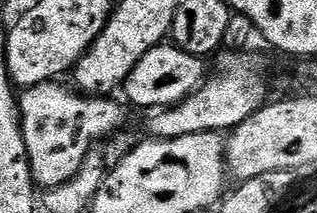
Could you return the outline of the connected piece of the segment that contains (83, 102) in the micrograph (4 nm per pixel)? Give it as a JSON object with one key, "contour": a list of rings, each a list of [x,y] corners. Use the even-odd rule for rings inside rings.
{"contour":[[[54,80],[30,86],[19,98],[23,140],[27,144],[34,183],[41,188],[67,184],[79,173],[85,158],[96,147],[93,145],[104,143],[126,125],[120,101],[90,98],[61,84]]]}

